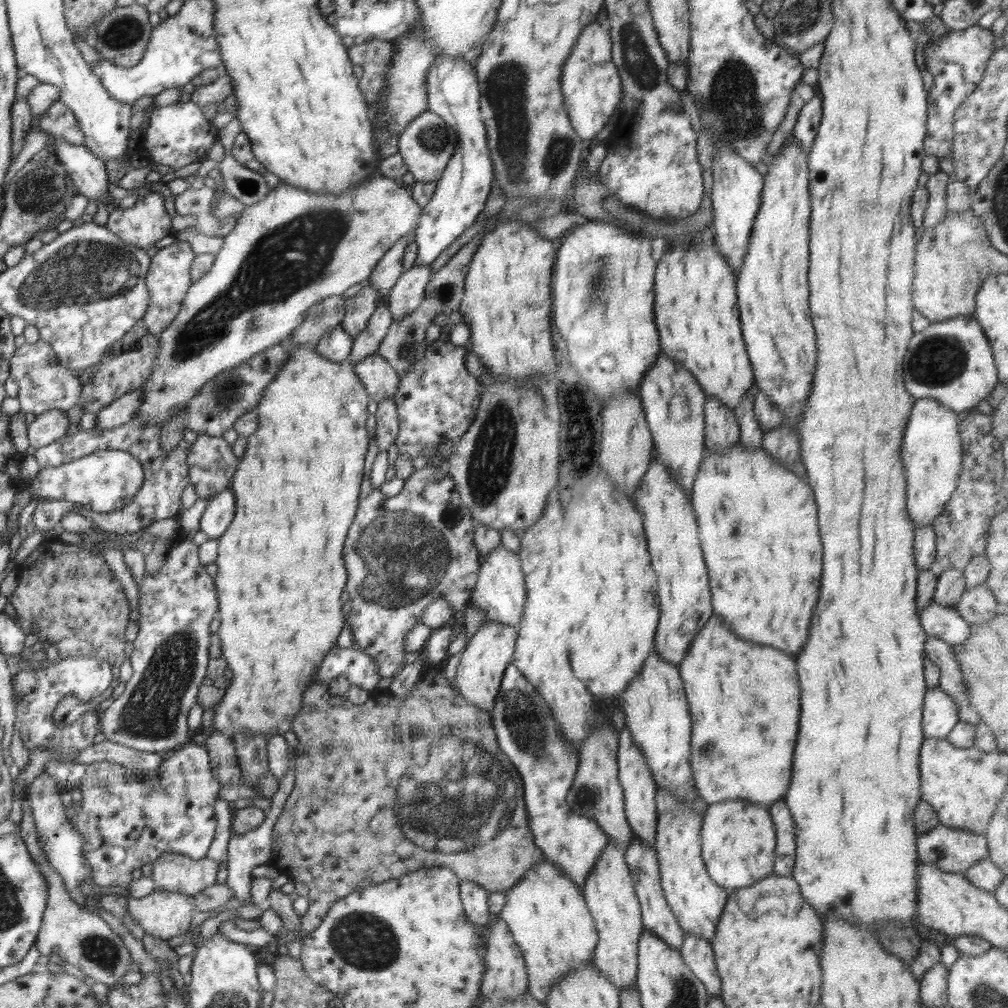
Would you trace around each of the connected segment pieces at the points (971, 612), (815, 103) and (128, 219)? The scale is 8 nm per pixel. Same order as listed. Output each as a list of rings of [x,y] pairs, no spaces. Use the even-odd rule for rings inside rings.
[[[982,584],[976,585],[974,588],[965,588],[955,609],[966,622],[980,625],[988,623],[996,615],[997,603],[992,591]]]
[[[817,94],[800,109],[798,120],[792,132],[794,141],[798,141],[806,149],[811,149],[821,118],[822,97]]]
[[[151,192],[127,209],[111,210],[106,228],[111,229],[124,242],[148,249],[164,237],[173,234],[172,210],[158,192]]]

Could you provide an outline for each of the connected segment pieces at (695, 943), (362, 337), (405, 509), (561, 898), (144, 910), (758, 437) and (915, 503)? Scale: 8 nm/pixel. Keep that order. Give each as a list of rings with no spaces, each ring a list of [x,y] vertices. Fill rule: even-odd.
[[[685,933],[680,953],[684,964],[706,987],[707,996],[718,994],[720,992],[720,978],[716,974],[710,942]]]
[[[380,304],[372,313],[366,328],[354,339],[352,352],[350,352],[347,361],[354,365],[360,359],[376,353],[390,324],[394,321],[389,307],[386,304]]]
[[[372,440],[368,449],[358,508],[343,548],[348,578],[345,587],[352,601],[352,608],[345,616],[345,622],[352,630],[354,646],[362,654],[373,658],[380,678],[394,678],[405,664],[404,640],[409,630],[420,623],[422,611],[428,608],[434,597],[443,595],[456,611],[470,605],[472,588],[477,583],[483,558],[474,544],[474,520],[468,507],[462,504],[455,482],[446,468],[430,464],[424,469],[415,470],[404,481],[403,489],[398,495],[386,497],[380,488],[374,488],[370,482],[371,470],[380,452],[378,445]]]
[[[548,859],[536,861],[532,867],[523,874],[522,879],[512,886],[510,891],[504,892],[506,903],[499,918],[504,920],[516,942],[518,949],[523,953],[528,975],[528,992],[545,1006],[546,995],[550,987],[564,977],[568,971],[578,969],[580,965],[593,963],[594,949],[597,946],[597,931],[595,922],[588,911],[583,890],[579,888],[561,869]]]
[[[155,891],[145,898],[128,896],[128,911],[144,933],[169,940],[189,930],[193,905],[188,898],[163,891]]]
[[[755,390],[746,391],[742,400],[735,407],[733,412],[740,426],[739,442],[746,445],[748,450],[761,448],[764,433],[759,426],[758,420],[754,415]]]
[[[932,398],[916,399],[902,437],[901,458],[906,475],[906,511],[915,528],[932,526],[958,484],[963,448],[957,413]]]

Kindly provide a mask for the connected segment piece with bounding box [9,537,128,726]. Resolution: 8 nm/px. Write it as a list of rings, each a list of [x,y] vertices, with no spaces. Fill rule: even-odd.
[[[46,538],[28,558],[17,567],[18,586],[14,594],[10,597],[10,604],[16,609],[18,614],[19,627],[25,632],[33,632],[39,638],[39,645],[48,641],[54,644],[59,652],[59,660],[68,657],[98,657],[104,659],[111,664],[114,671],[115,684],[107,688],[106,691],[97,697],[92,698],[88,702],[78,700],[76,696],[64,696],[52,714],[54,722],[58,726],[68,726],[76,719],[80,718],[85,712],[98,710],[100,703],[104,702],[111,695],[115,695],[119,690],[118,680],[120,664],[124,662],[124,646],[126,646],[126,638],[124,638],[124,630],[128,626],[128,600],[126,594],[122,592],[122,588],[118,586],[118,580],[110,574],[108,566],[104,564],[102,568],[96,570],[96,558],[98,552],[84,549],[79,545],[65,544],[59,539]],[[102,578],[106,578],[106,592],[102,592]],[[32,623],[38,624],[38,629],[32,631]]]

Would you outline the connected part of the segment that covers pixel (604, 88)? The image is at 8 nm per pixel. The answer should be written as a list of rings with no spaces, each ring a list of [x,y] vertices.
[[[594,20],[580,31],[562,67],[560,86],[564,94],[564,106],[574,132],[585,141],[592,140],[602,130],[622,96],[618,69],[612,62],[612,46],[610,29]]]

